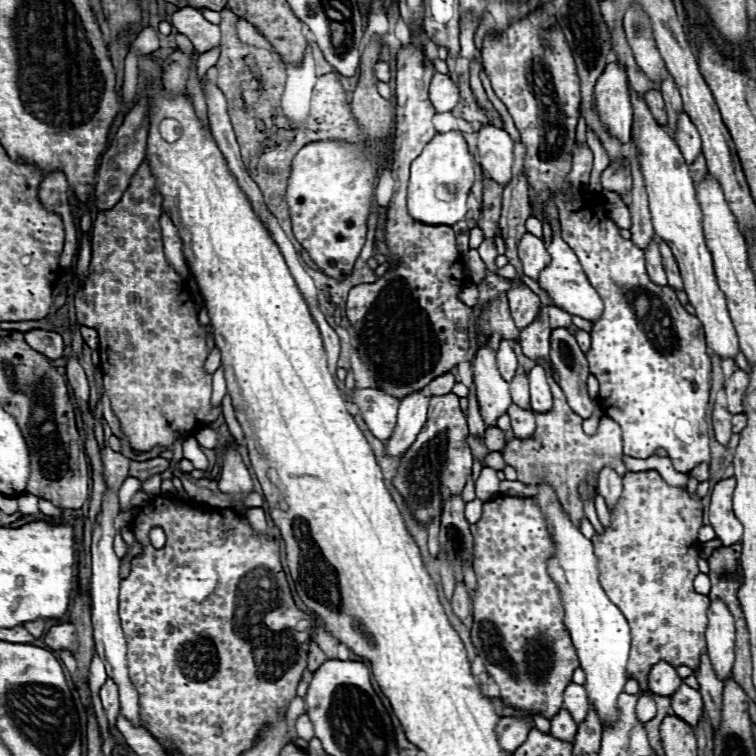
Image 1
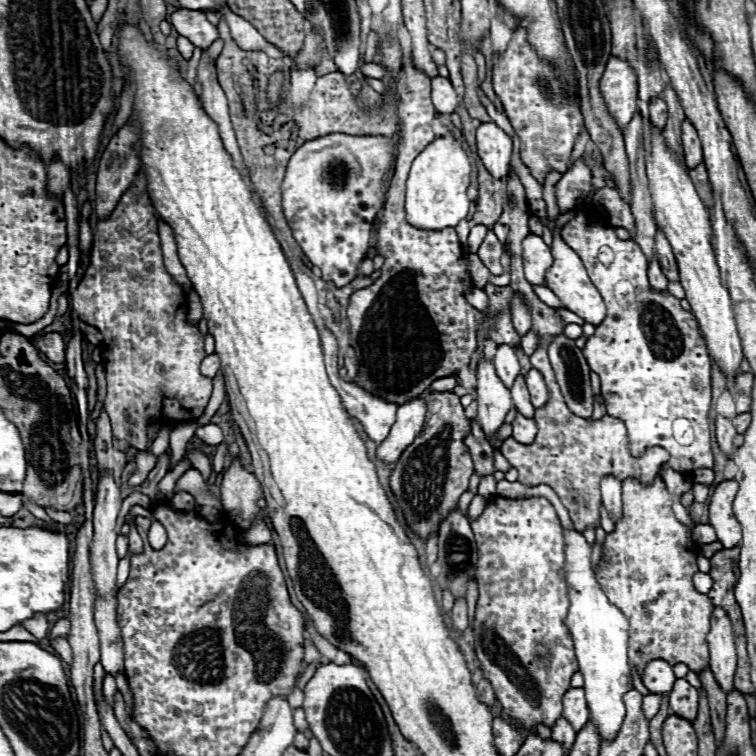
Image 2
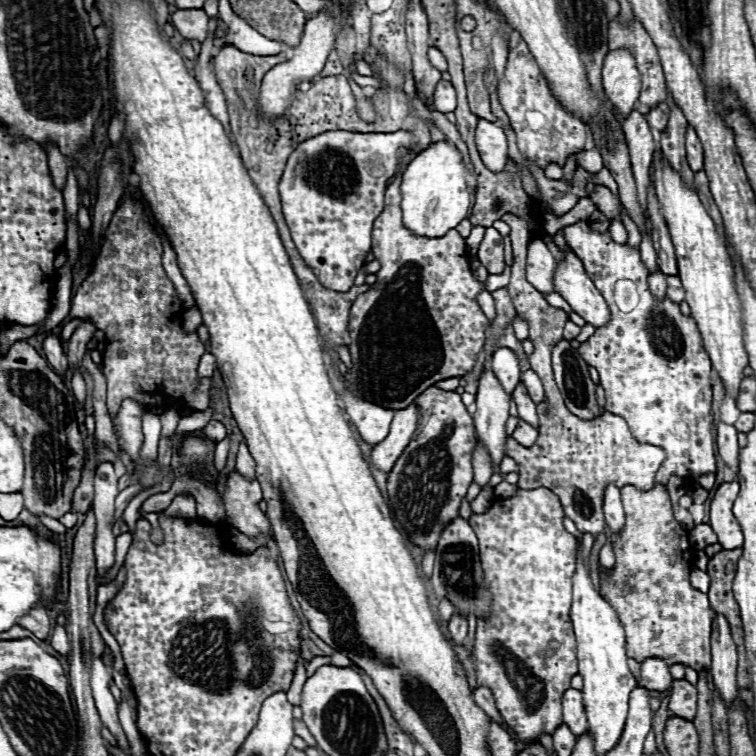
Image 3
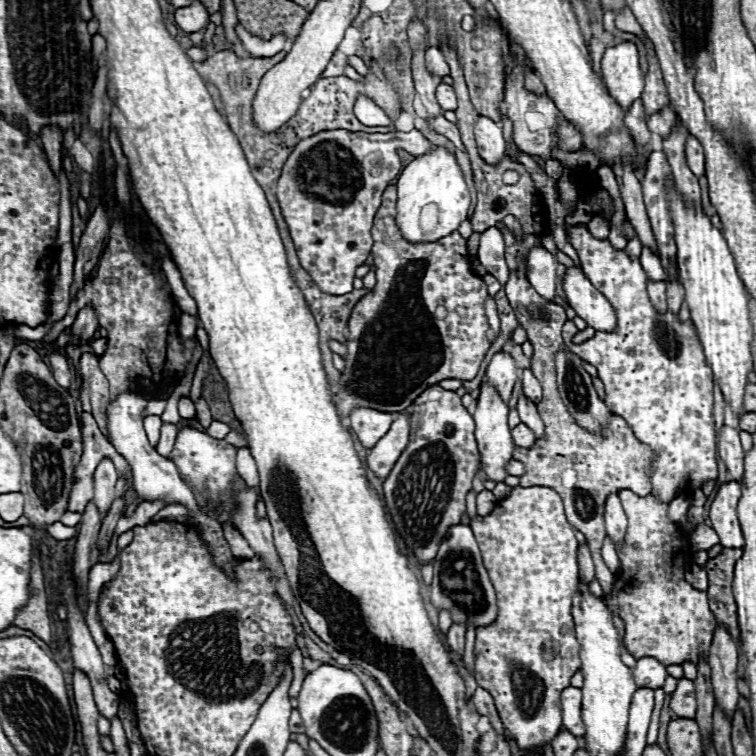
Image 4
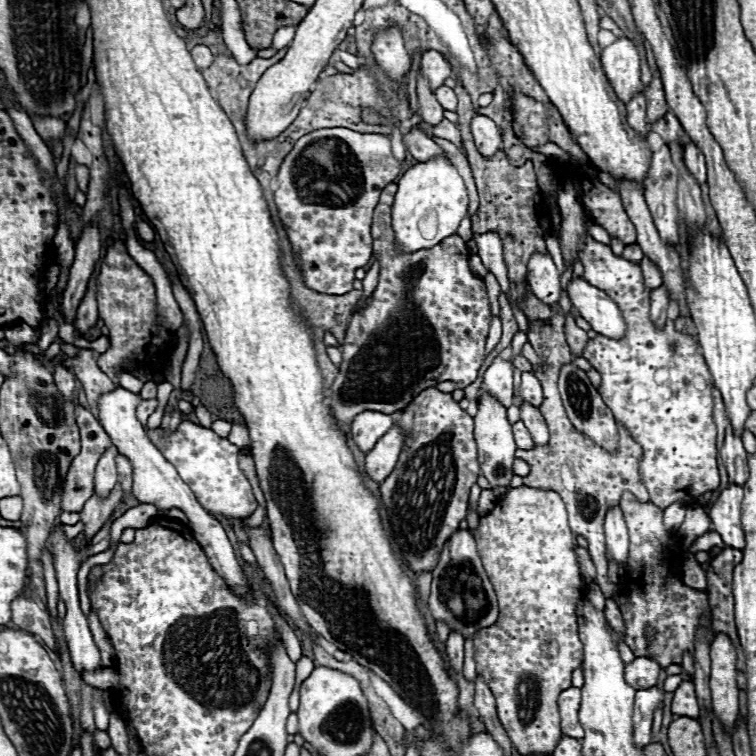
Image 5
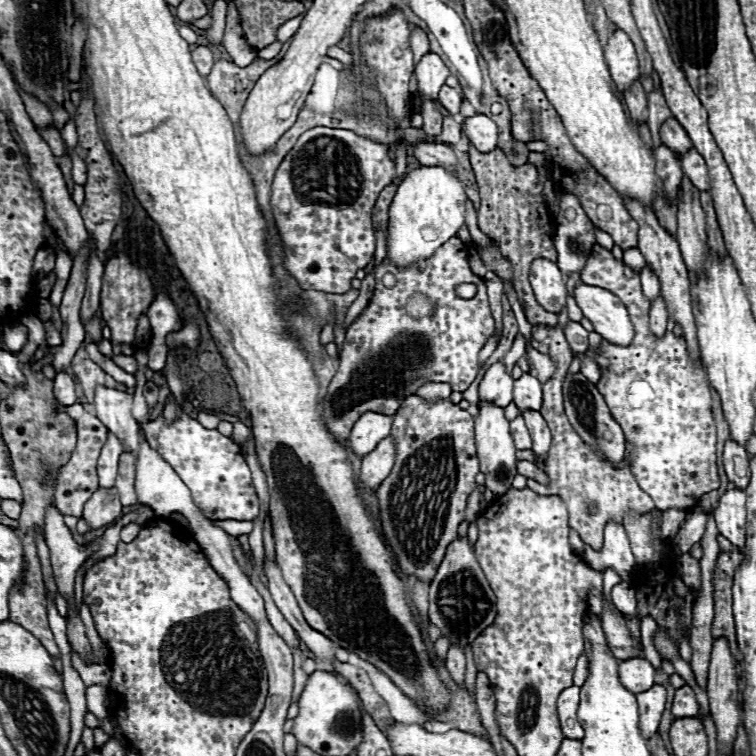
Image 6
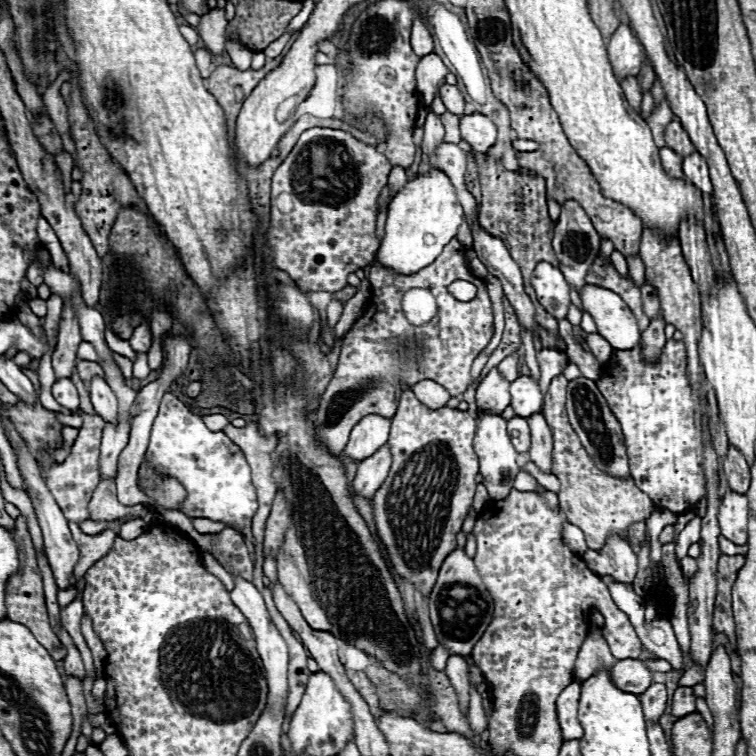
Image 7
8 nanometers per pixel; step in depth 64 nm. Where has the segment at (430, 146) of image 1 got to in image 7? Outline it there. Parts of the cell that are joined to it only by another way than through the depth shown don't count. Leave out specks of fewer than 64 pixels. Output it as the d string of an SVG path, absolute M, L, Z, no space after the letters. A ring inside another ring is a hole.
M436 170L428 176L416 176L392 198L388 206L388 220L376 262L406 276L426 268L456 236L456 230L462 224L462 214L462 206L458 204L456 192L444 172Z

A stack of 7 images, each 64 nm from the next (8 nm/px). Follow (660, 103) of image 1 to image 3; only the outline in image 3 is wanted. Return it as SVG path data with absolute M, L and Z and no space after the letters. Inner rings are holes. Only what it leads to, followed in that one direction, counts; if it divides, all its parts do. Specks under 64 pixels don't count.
M666 102L658 104L656 108L652 108L652 110L648 112L648 124L650 124L652 130L664 132L664 130L666 130L666 124L668 124L668 118L670 118L670 108L668 108Z

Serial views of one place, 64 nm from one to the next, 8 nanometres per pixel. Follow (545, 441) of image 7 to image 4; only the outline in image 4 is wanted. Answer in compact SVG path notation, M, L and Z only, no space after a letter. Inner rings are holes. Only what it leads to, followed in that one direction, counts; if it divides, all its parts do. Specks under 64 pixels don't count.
M520 394L520 398L518 398L518 414L520 414L520 420L536 434L536 438L544 436L544 424L536 410L536 404L530 402L524 394Z

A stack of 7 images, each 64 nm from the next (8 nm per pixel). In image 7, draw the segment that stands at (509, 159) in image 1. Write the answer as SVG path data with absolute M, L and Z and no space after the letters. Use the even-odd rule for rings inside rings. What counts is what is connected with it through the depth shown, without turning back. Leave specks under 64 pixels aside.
M470 114L460 118L460 136L474 152L488 152L496 140L496 126L484 114Z

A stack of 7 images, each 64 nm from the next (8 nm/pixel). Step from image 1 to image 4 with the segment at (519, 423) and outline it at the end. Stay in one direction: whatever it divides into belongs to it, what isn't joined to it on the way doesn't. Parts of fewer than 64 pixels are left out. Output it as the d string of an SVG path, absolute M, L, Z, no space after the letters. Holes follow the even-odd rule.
M522 422L512 430L512 438L514 438L514 444L520 448L532 448L536 442L534 432L528 426L524 426Z

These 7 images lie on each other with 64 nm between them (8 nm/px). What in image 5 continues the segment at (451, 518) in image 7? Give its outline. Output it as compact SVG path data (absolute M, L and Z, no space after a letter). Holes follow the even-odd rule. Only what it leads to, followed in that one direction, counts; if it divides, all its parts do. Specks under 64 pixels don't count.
M428 388L398 414L396 424L402 432L406 430L404 446L396 468L380 484L380 496L394 542L408 568L416 574L432 572L434 564L438 564L442 544L450 540L468 514L468 494L480 474L472 434L474 422L452 400L452 394Z

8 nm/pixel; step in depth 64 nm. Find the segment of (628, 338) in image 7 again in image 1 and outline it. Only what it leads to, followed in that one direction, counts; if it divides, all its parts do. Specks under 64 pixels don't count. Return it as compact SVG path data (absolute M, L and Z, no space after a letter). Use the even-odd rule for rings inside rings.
M548 198L548 208L546 208L546 214L548 214L548 220L552 224L552 232L554 232L554 238L548 246L548 252L552 256L550 264L540 272L540 278L538 278L538 284L550 294L550 298L554 300L554 306L570 312L572 316L580 316L580 318L586 318L590 322L598 320L598 316L602 314L602 300L598 296L598 292L590 286L590 282L586 280L586 274L582 272L582 266L578 262L578 256L574 256L574 250L558 236L558 218L556 218L556 208L554 208L554 202L552 198Z

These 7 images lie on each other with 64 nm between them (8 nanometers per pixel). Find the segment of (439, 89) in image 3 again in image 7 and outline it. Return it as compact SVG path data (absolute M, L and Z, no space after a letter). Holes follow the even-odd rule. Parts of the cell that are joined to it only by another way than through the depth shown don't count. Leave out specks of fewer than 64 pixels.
M444 84L440 88L440 96L442 96L442 102L444 102L444 106L446 106L448 112L452 112L456 116L464 116L464 104L466 104L466 100L464 100L462 92L456 86Z

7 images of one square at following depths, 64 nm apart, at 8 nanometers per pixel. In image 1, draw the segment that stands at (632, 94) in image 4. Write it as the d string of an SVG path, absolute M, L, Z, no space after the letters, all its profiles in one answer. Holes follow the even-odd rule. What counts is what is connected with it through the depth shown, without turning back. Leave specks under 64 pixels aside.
M610 62L604 74L598 78L594 88L596 110L610 130L620 142L626 144L630 140L632 126L632 102L630 102L630 84L626 76L626 68L618 62Z

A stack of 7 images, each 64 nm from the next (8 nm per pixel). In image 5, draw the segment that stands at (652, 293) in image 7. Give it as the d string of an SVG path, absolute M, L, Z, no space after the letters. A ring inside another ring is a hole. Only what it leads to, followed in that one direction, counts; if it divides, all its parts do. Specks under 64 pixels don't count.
M642 260L640 262L640 268L642 268L642 274L644 274L644 284L646 284L646 290L652 292L654 288L662 286L662 276L660 276L660 270L650 262L650 260Z

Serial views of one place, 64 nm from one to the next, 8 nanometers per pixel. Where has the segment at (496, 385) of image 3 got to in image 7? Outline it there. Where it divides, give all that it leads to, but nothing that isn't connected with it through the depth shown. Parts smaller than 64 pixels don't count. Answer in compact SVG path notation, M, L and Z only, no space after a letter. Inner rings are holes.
M482 414L478 418L478 430L474 436L474 450L480 460L480 474L482 474L482 484L488 488L488 494L492 500L502 500L508 496L512 490L514 478L520 472L520 466L516 464L518 452L514 450L510 436L506 432L506 420L498 414Z

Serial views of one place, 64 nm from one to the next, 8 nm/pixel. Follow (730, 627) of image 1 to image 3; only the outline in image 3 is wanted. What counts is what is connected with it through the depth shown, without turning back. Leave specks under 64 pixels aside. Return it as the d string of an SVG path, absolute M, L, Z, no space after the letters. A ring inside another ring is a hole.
M722 614L712 622L712 666L710 674L720 698L730 706L738 698L736 686L736 644L730 636L730 626Z

